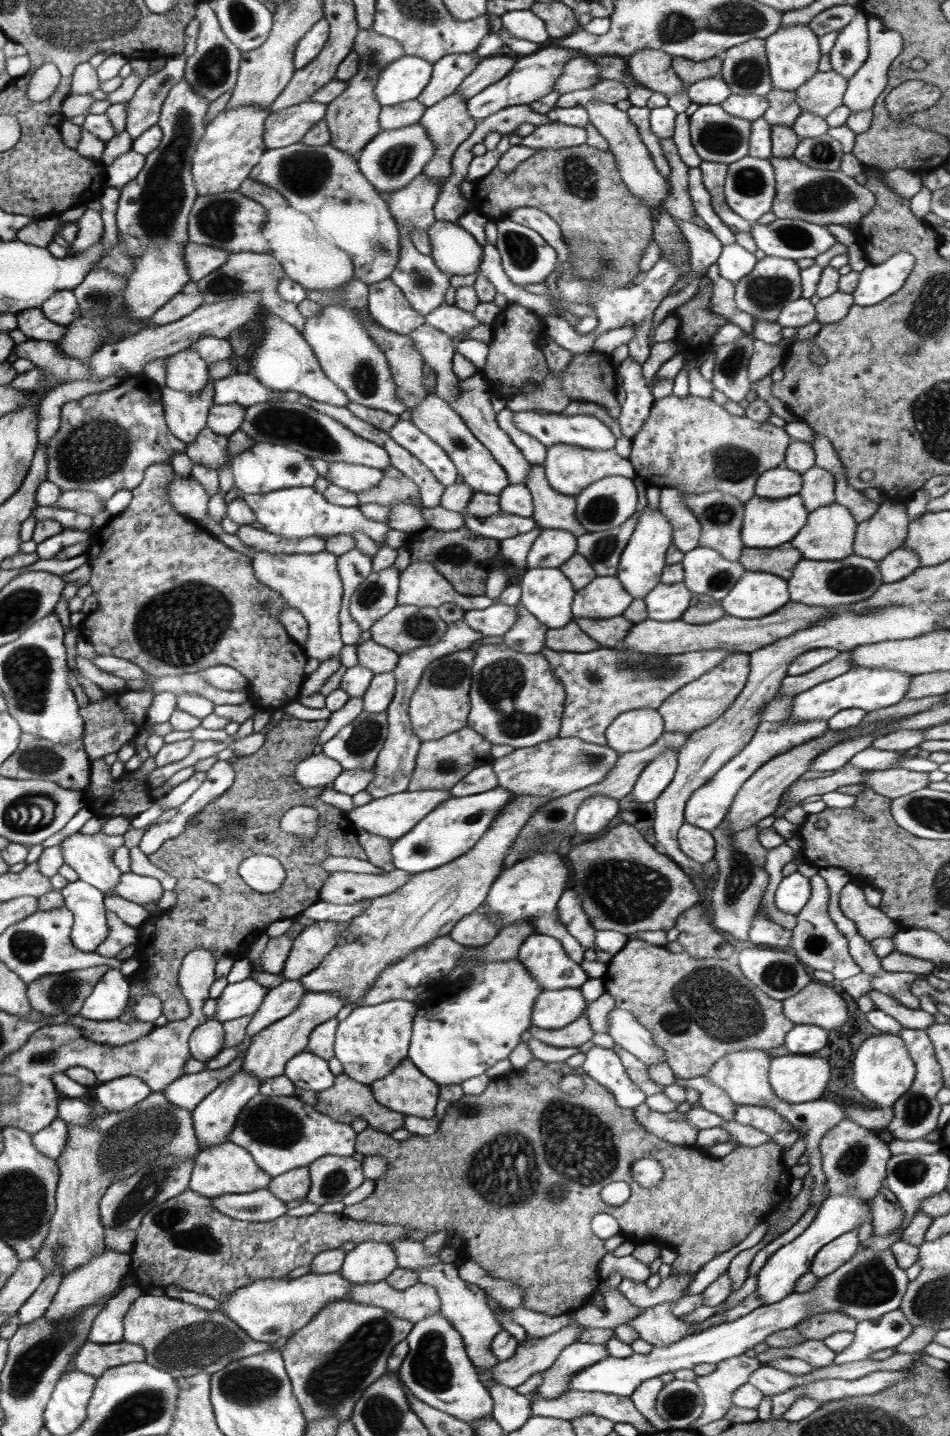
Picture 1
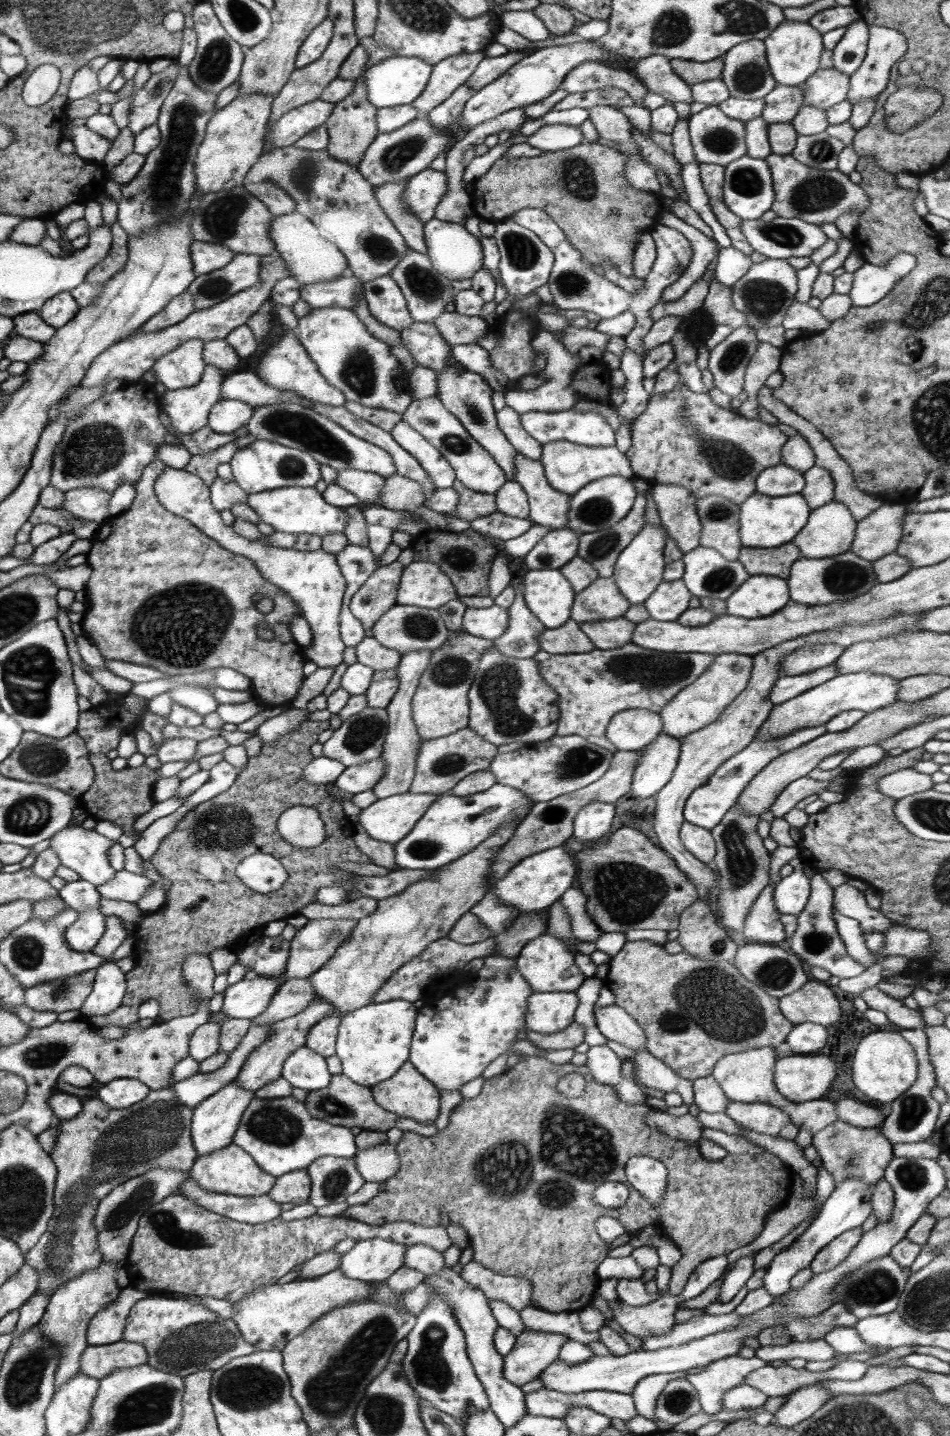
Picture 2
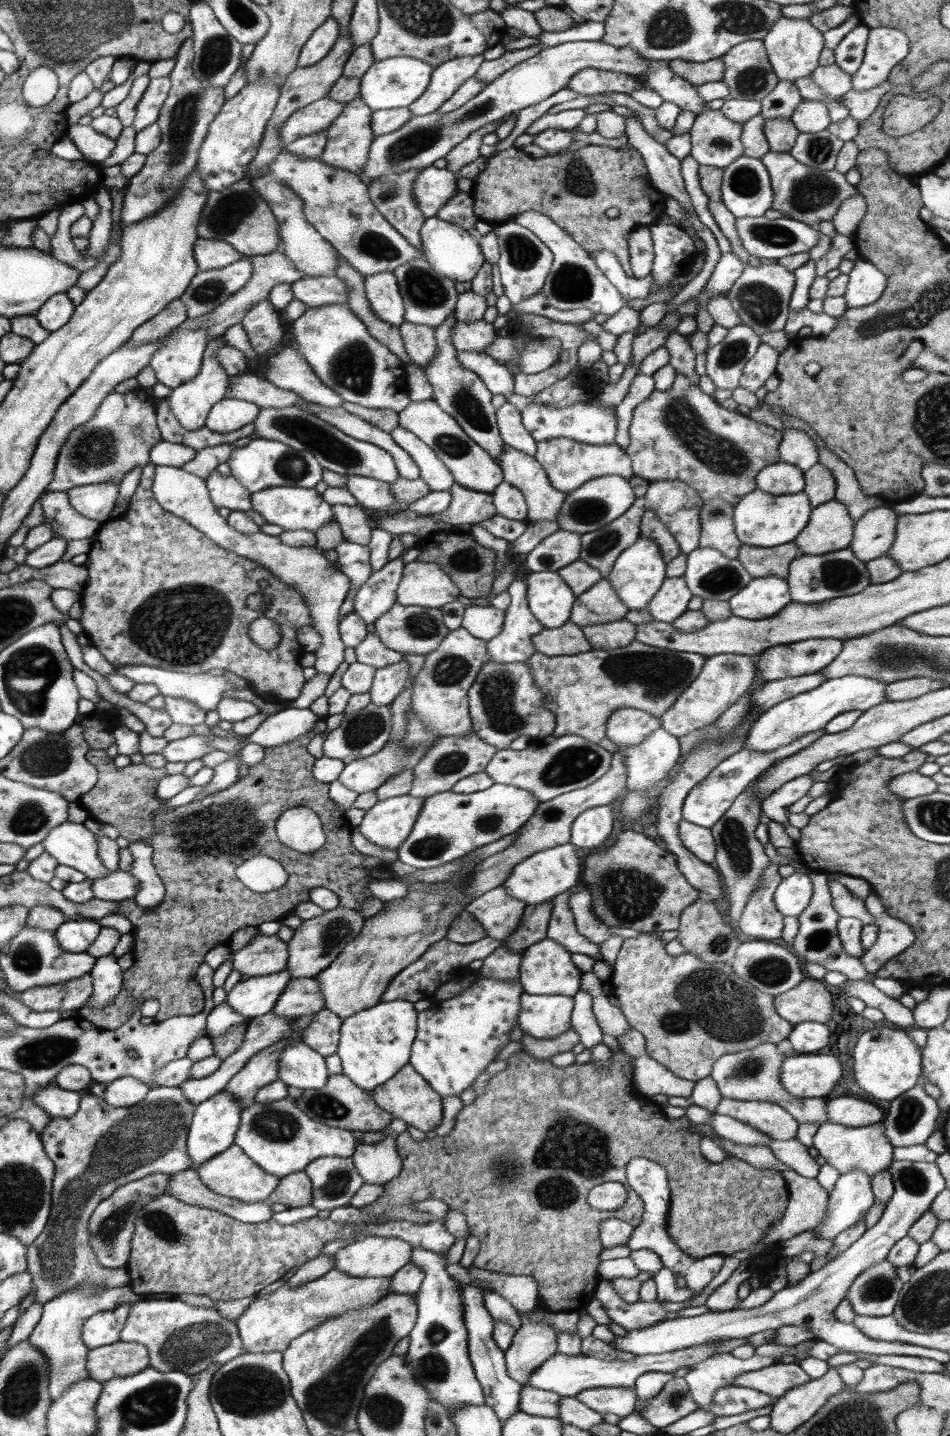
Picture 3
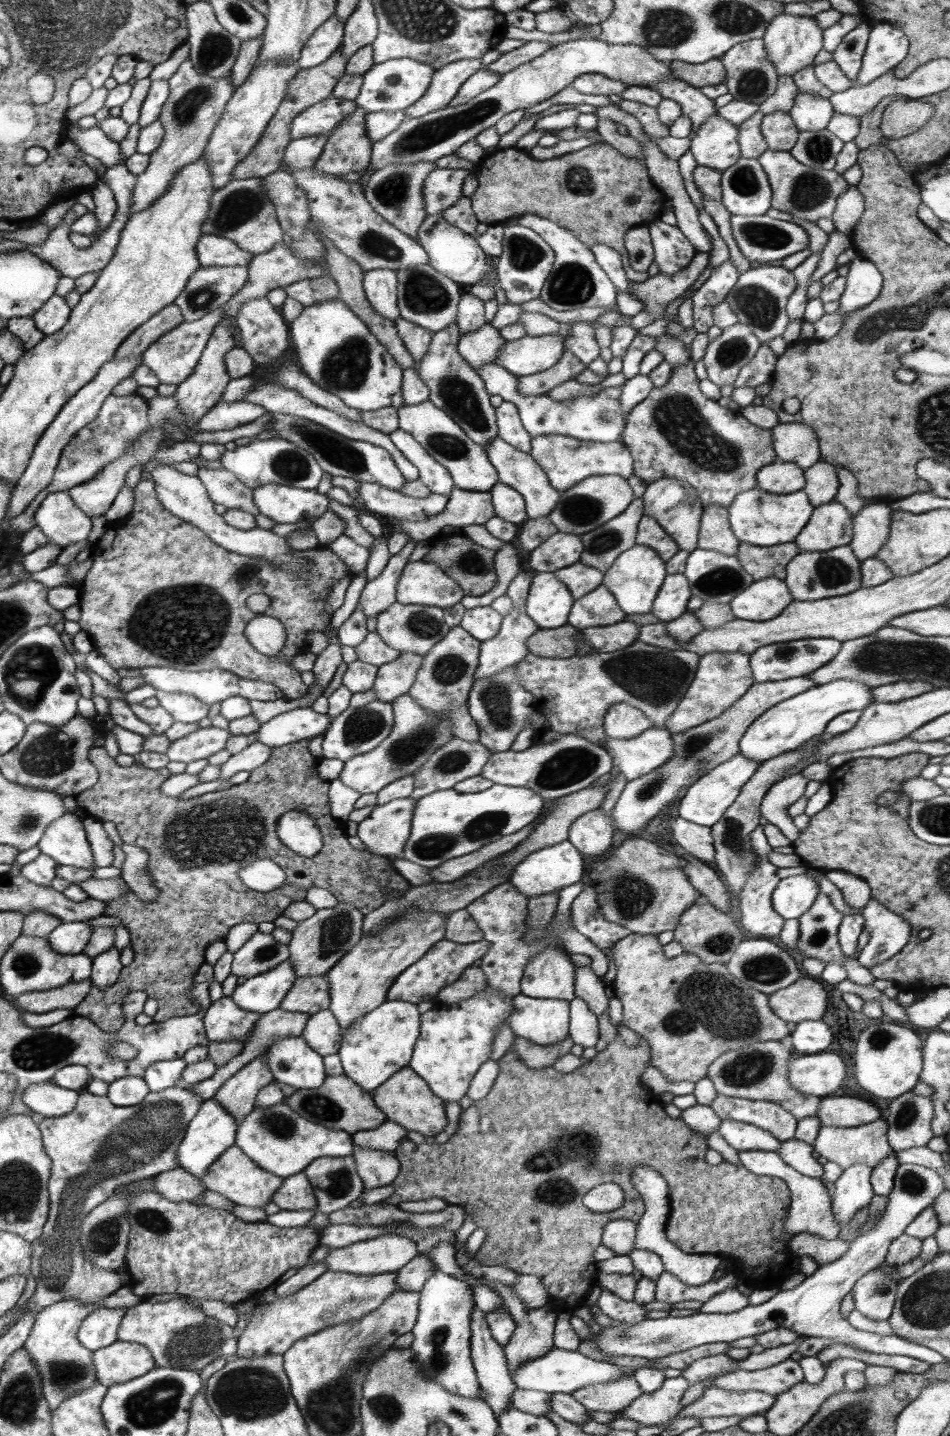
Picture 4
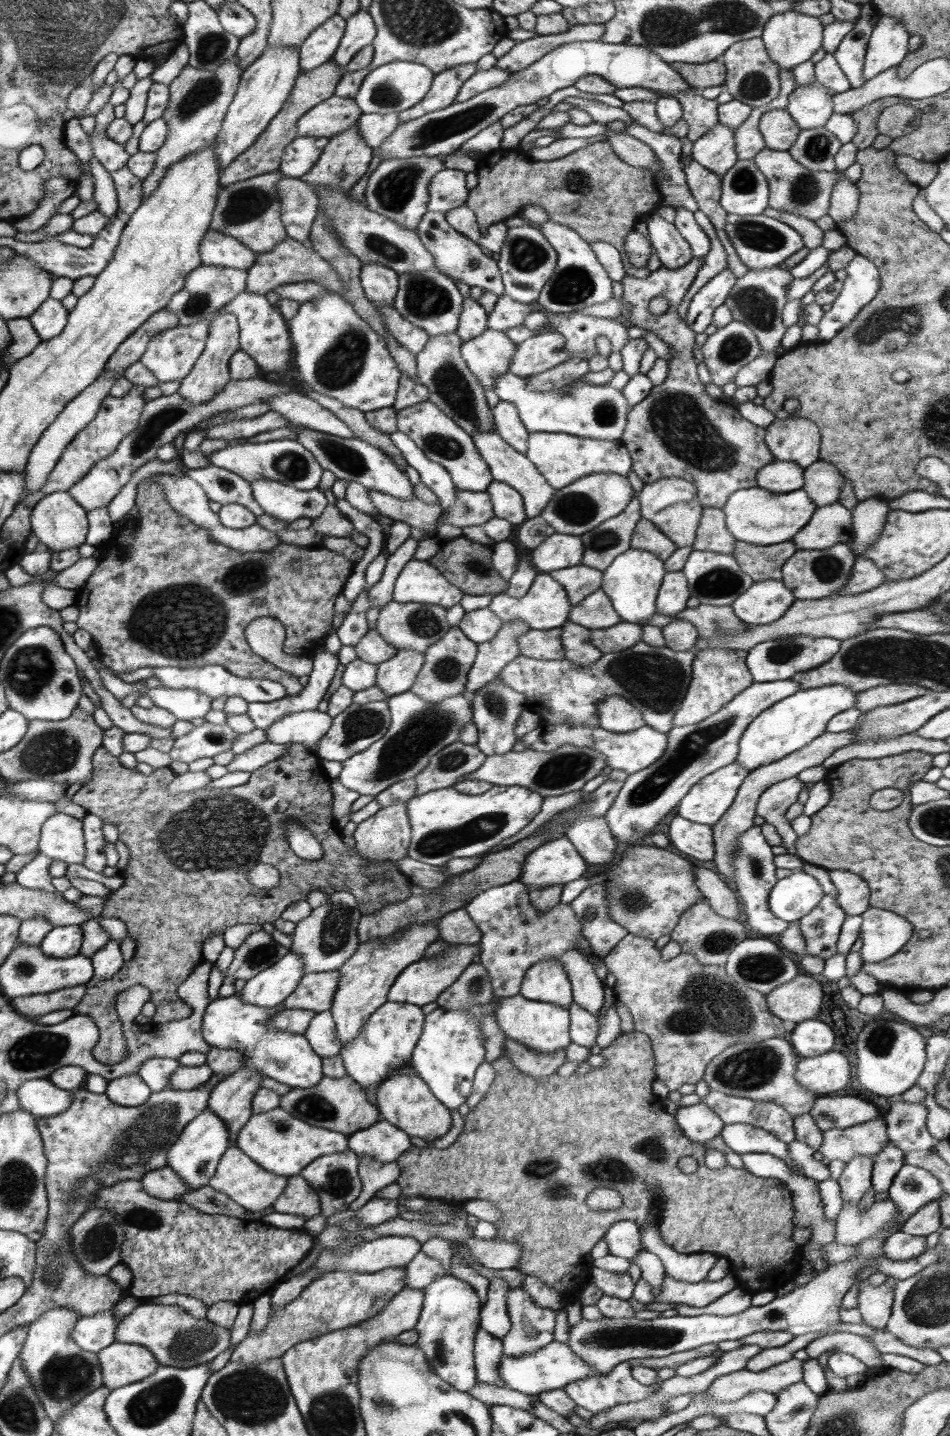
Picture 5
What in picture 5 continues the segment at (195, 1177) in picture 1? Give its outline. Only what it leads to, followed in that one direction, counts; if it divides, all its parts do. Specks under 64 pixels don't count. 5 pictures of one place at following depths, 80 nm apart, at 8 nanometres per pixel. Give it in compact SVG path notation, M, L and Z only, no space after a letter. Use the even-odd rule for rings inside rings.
M236 1144L229 1146L222 1155L214 1176L210 1178L208 1186L214 1190L227 1194L234 1202L243 1206L250 1212L262 1212L270 1208L286 1188L287 1177L264 1170L247 1154L244 1154Z

